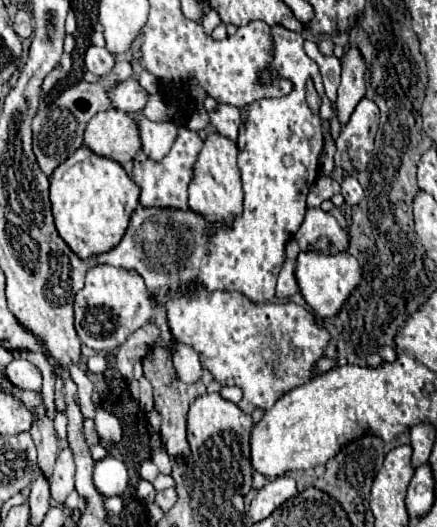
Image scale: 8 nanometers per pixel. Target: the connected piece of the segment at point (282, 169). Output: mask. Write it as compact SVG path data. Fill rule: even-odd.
M272 26L272 38L276 38L276 70L284 78L292 78L294 90L282 98L266 98L252 102L246 112L244 126L238 134L238 168L242 178L244 202L242 214L234 220L234 224L222 224L220 228L210 232L208 220L200 218L194 210L160 210L160 208L144 208L138 206L130 218L128 230L118 246L112 250L94 256L94 264L112 264L124 270L132 270L144 278L148 286L148 294L156 294L156 298L168 294L172 286L186 286L192 280L198 280L206 290L228 290L240 292L252 302L266 302L274 298L276 278L282 270L286 260L286 244L300 228L304 214L306 214L306 194L310 186L316 182L318 176L318 156L322 152L324 134L322 134L322 120L334 118L332 102L324 94L322 78L318 72L318 64L306 56L302 44L304 38L298 32L288 34L284 26ZM312 78L322 100L320 114L312 114L306 104L306 80Z

